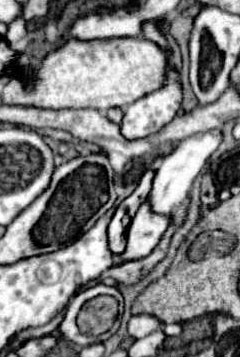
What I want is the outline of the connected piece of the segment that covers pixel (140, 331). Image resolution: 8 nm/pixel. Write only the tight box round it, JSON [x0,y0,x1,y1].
[128,315,158,339]

